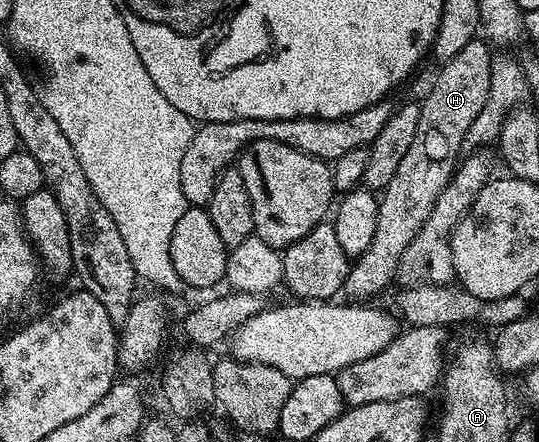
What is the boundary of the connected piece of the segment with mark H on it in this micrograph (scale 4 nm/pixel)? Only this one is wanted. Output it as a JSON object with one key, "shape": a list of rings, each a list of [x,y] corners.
{"shape":[[[474,39],[463,47],[463,51],[459,51],[459,55],[455,55],[455,59],[440,66],[437,82],[430,87],[425,101],[420,102],[421,114],[414,142],[380,194],[371,247],[367,247],[367,251],[363,251],[349,266],[343,290],[344,296],[349,296],[346,298],[369,299],[365,297],[383,292],[392,283],[393,277],[395,281],[401,267],[401,256],[407,247],[411,247],[415,235],[419,235],[423,223],[427,223],[433,204],[457,172],[463,157],[461,149],[466,148],[467,131],[471,123],[475,123],[475,115],[483,111],[491,91],[495,53],[488,47],[484,40]]]}

